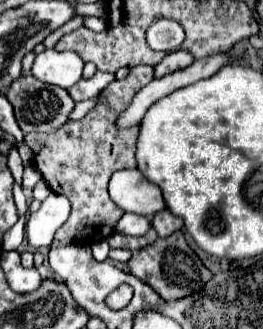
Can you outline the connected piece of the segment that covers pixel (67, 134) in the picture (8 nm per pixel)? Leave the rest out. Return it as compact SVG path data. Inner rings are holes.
M134 66L124 80L114 80L112 84L104 88L102 102L92 112L88 112L82 120L66 122L60 130L52 134L24 136L24 142L34 154L32 164L36 170L40 170L50 190L54 194L66 196L72 202L72 214L66 226L62 226L60 232L56 234L58 244L66 244L66 242L94 244L94 242L106 240L114 232L114 226L122 218L124 210L120 210L106 194L108 180L116 170L136 168L134 154L136 154L136 138L140 132L140 126L118 128L116 120L122 114L122 110L128 108L136 92L152 80L154 80L152 66Z

